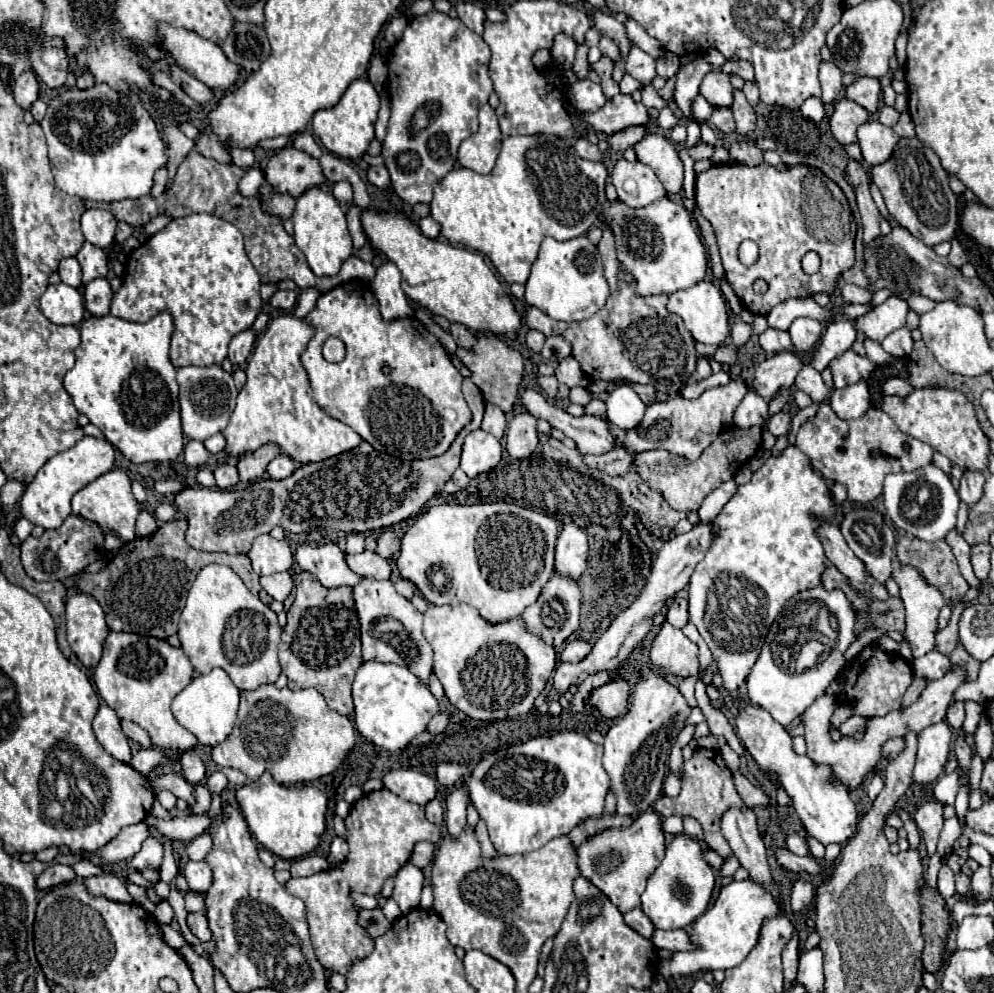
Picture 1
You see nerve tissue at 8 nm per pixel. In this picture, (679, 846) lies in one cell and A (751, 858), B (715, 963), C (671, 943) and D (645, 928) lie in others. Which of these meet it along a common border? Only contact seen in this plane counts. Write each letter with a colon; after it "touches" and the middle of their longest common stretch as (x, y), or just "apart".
A: apart
B: touches (697, 917)
C: touches (672, 929)
D: touches (647, 917)

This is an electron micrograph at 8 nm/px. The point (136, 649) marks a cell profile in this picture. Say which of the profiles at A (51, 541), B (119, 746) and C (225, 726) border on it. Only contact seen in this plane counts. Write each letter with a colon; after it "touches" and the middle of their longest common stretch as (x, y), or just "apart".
A: apart
B: touches (112, 709)
C: touches (176, 718)

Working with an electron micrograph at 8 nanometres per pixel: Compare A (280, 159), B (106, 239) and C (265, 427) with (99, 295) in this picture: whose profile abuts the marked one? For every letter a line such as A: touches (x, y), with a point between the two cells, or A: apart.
A: apart
B: apart
C: apart

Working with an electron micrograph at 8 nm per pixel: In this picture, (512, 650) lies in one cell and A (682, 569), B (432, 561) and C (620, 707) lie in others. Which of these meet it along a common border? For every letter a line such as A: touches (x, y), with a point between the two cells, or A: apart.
A: touches (555, 667)
B: touches (477, 610)
C: apart

